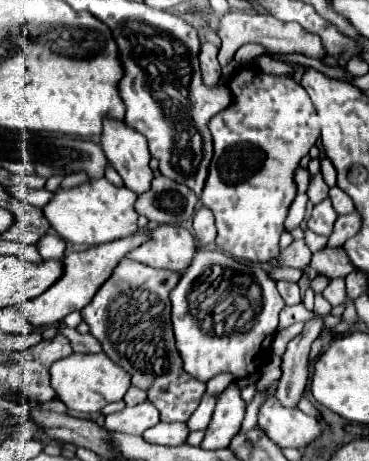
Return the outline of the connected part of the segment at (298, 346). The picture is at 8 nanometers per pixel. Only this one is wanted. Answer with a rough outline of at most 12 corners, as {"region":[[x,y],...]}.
{"region":[[316,294],[314,318],[286,346],[276,396],[294,408],[308,382],[310,346],[332,310]]}

